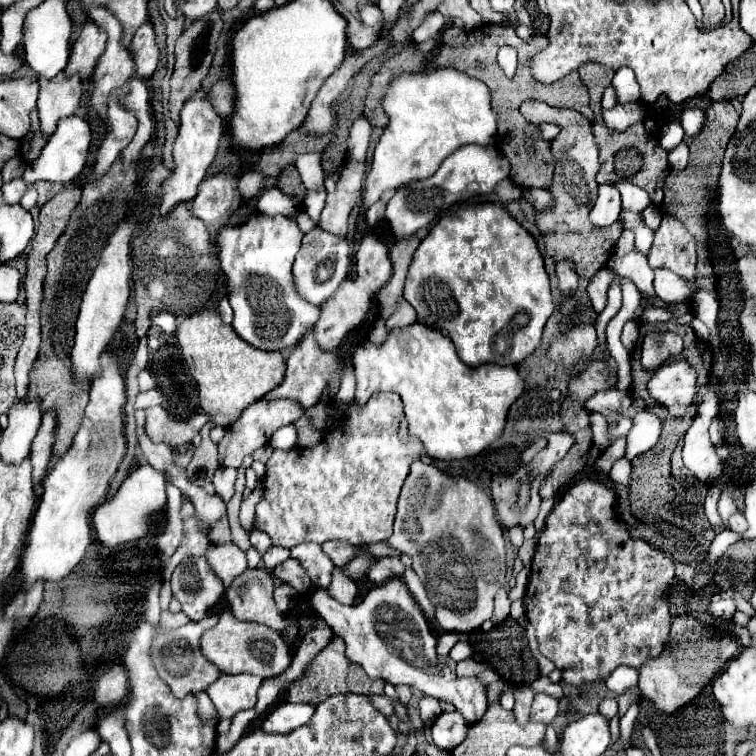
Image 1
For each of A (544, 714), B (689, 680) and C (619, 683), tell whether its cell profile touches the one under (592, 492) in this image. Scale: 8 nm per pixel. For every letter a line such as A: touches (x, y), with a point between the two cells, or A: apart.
A: apart
B: touches (662, 648)
C: touches (619, 665)

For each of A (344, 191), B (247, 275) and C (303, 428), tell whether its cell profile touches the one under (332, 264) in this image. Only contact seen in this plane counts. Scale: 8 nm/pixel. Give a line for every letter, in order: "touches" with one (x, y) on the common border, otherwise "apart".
A: touches (330, 232)
B: touches (293, 277)
C: apart

